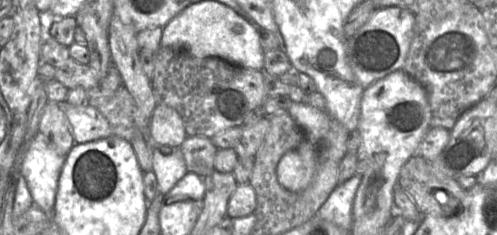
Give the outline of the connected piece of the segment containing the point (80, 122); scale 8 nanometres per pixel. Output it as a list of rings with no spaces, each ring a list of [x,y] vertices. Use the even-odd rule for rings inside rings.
[[[61,103],[70,122],[75,143],[86,143],[111,135],[112,128],[103,114],[90,105],[73,106]]]

